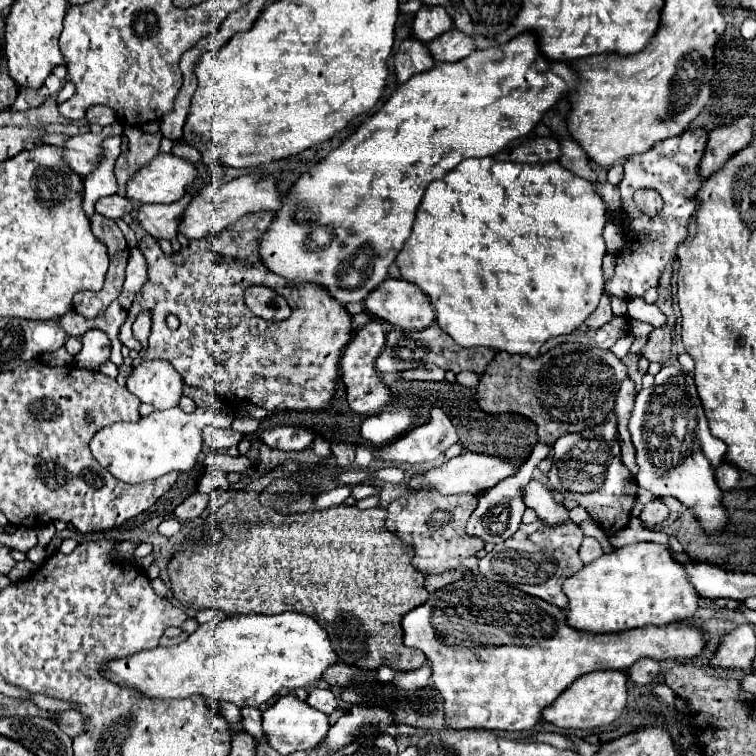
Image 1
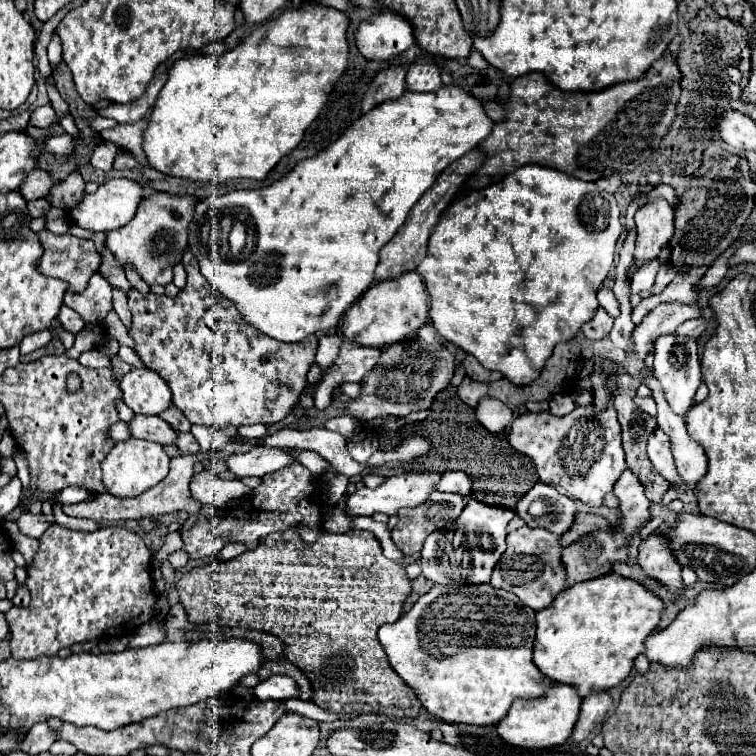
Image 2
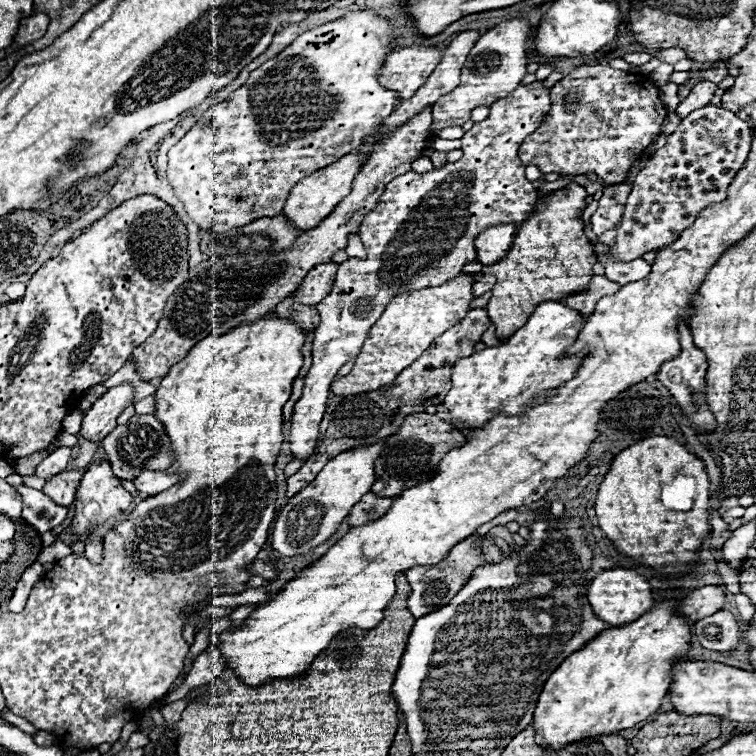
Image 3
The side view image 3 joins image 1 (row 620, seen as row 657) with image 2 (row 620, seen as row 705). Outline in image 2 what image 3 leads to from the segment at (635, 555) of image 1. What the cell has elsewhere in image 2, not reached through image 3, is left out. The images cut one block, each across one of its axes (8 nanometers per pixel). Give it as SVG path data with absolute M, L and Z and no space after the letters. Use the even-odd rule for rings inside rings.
M610 572L594 580L578 582L572 588L562 590L548 608L536 612L538 632L534 642L534 664L552 682L578 686L578 694L582 696L592 694L594 690L610 690L630 674L634 658L644 652L644 640L658 628L662 612L664 602L634 578Z

